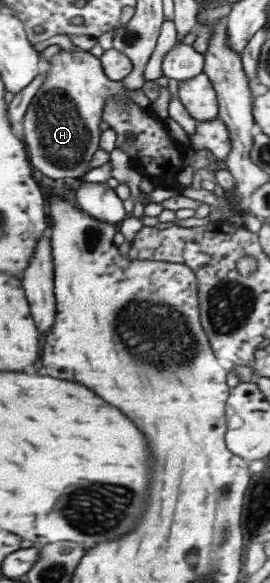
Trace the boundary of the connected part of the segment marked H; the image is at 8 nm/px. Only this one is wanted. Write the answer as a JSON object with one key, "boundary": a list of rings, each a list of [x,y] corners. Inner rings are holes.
{"boundary":[[[59,50],[49,60],[45,84],[28,108],[24,127],[24,140],[34,167],[51,179],[82,177],[91,170],[93,157],[100,149],[102,121],[110,97],[118,94],[130,96],[140,108],[148,108],[149,101],[141,91],[126,89],[124,84],[112,81],[106,75],[101,58],[88,50],[66,52]]]}

